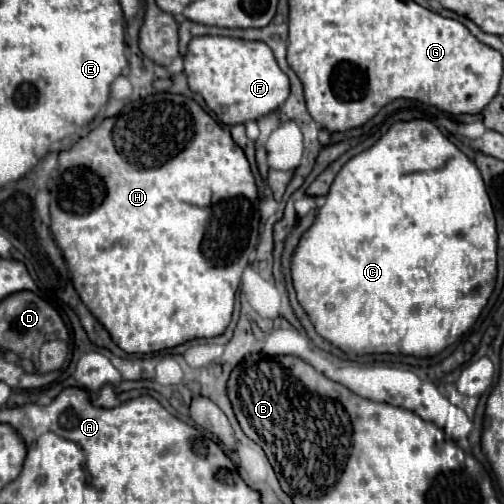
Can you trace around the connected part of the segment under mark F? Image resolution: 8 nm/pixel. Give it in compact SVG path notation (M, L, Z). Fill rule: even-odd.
M193 37L183 57L189 89L199 93L207 107L225 125L237 125L277 111L289 95L289 79L275 63L273 51L261 41L233 37Z

